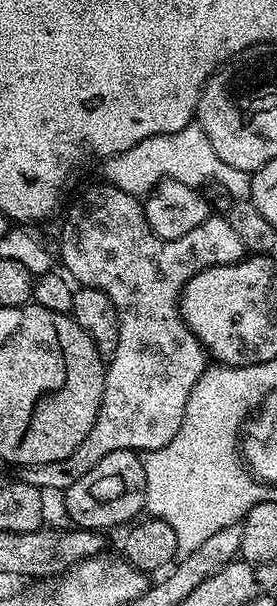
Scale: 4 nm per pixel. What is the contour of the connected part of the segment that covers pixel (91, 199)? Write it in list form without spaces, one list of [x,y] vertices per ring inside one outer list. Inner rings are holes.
[[[101,184],[84,190],[75,199],[74,206],[67,211],[66,222],[62,225],[62,261],[66,264],[65,272],[75,282],[104,291],[104,295],[112,299],[112,307],[116,307],[118,312],[120,343],[116,343],[116,351],[108,359],[100,411],[96,415],[96,423],[92,423],[92,431],[84,435],[84,443],[80,443],[80,447],[76,447],[68,459],[56,459],[56,463],[43,465],[23,465],[17,470],[17,480],[32,483],[32,487],[43,491],[64,491],[72,487],[76,479],[92,471],[92,467],[96,467],[104,455],[112,455],[112,451],[159,449],[173,439],[176,431],[180,431],[188,395],[208,367],[206,348],[186,326],[178,309],[182,288],[188,279],[192,279],[192,275],[208,267],[236,263],[247,256],[244,243],[240,243],[236,231],[228,227],[225,216],[211,215],[204,223],[200,223],[200,227],[192,227],[188,235],[166,241],[151,231],[146,210],[139,198],[120,191],[120,187],[115,185]]]

